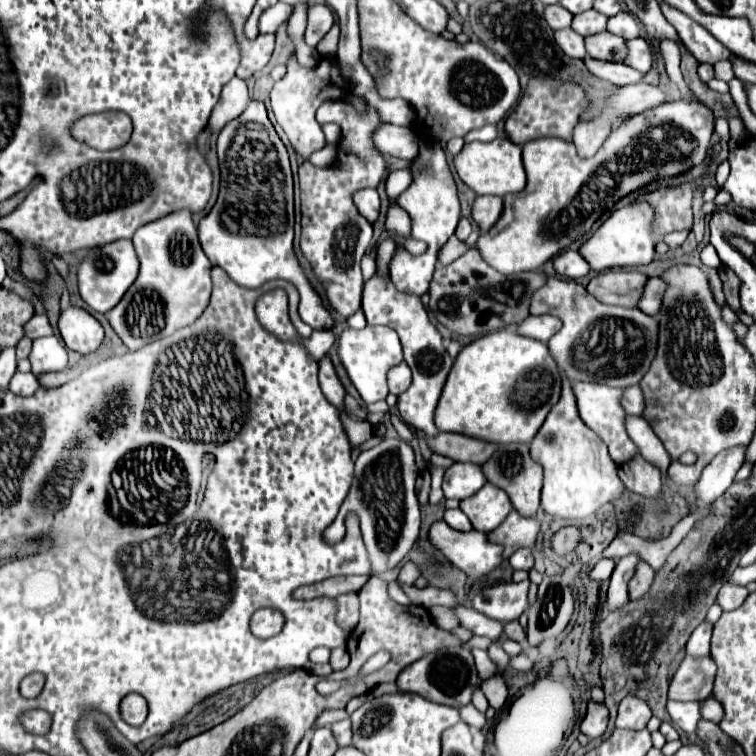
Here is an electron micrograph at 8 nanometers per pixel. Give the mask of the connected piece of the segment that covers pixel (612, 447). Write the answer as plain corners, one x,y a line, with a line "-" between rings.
573,383
573,391
577,397
577,409
581,419
585,421
587,427
591,427
609,447
609,455
617,465
623,465
631,459
635,459
639,455
637,445
631,441
631,437
627,435
625,429
625,419
627,413
623,411
621,405
621,397
623,397
623,389
617,387
607,387
607,385
599,385
599,383

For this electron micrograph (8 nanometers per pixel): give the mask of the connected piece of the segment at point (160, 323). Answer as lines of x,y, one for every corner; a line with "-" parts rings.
183,209
139,227
133,235
133,245
141,261
139,277
123,299
105,313
129,351
137,351
147,343
169,337
177,329
191,325
205,311
212,292
211,263
199,245
197,227
189,211

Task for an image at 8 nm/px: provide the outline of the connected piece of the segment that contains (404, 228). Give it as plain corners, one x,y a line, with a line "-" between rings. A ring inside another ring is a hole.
389,207
385,227
387,227
387,231
393,231
393,233
403,235
403,237
409,237
409,231
411,231
409,215
401,207

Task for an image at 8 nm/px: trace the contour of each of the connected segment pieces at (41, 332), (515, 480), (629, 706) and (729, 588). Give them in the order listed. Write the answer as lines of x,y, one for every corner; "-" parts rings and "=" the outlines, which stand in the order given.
45,313
41,315
35,315
27,321
25,325
25,335
31,337
31,339
37,339
37,337
45,337
45,335
53,335
53,329
49,325
49,319
=
525,443
499,445
495,455
481,469
483,469
489,483
493,483
495,487
503,489
509,495
509,499
511,499
511,503
519,515
531,517
537,513
541,485
543,485
543,467
531,459
529,445
525,445
=
625,697
619,705
619,715
615,725
619,729
645,729
647,721
651,719
649,705
639,697
=
725,583
717,595
717,603
721,605
723,611
731,611
731,609
737,609
745,597
749,595
749,591
741,585
735,585
735,583

